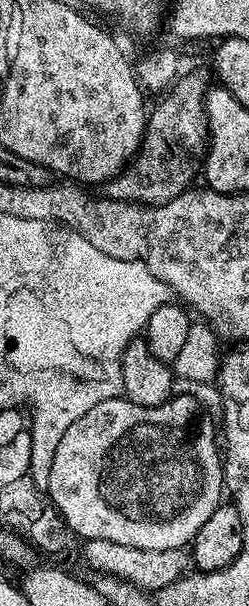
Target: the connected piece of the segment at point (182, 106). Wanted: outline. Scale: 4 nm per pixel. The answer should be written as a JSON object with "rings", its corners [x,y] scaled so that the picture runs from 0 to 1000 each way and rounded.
{"rings":[[[835,112],[823,114],[775,114],[747,127],[715,125],[647,160],[651,167],[618,180],[610,175],[594,182],[582,228],[566,231],[566,248],[470,290],[430,300],[414,312],[418,323],[466,332],[534,332],[546,338],[651,338],[687,335],[687,328],[703,328],[763,310],[787,300],[775,299],[787,292],[795,297],[815,279],[823,249],[839,244],[839,205],[823,188],[823,158],[847,145],[847,135],[839,135],[847,120]]]}

